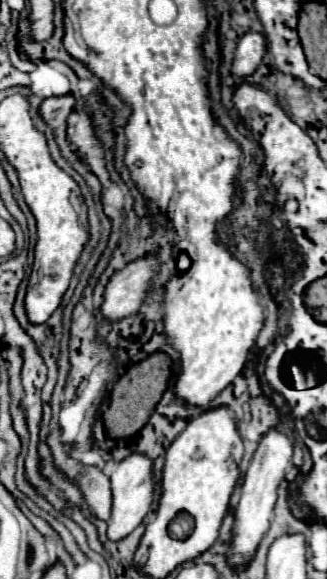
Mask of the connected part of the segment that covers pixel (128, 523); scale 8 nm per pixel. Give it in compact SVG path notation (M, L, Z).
M131 454L123 462L116 462L110 458L104 473L111 480L111 494L113 494L113 508L111 520L107 522L107 540L119 542L129 536L145 518L151 502L153 502L153 462L149 458L141 458L141 454Z

